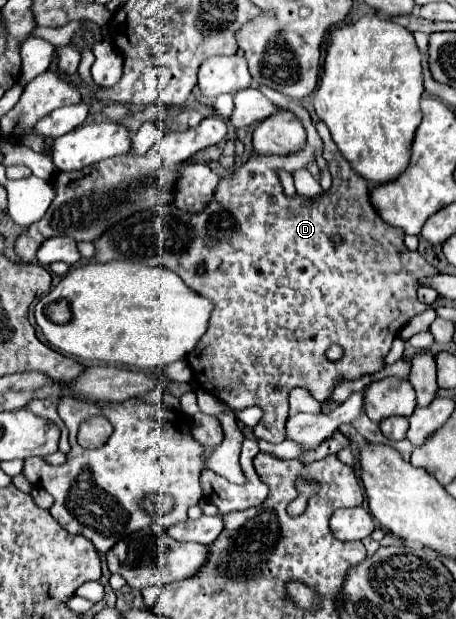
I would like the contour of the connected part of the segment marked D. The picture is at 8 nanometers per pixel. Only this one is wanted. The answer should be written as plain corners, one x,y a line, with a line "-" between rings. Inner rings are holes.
263,84
258,90
274,104
293,110
305,126
307,144
297,156
287,158
287,162
275,162
275,156
251,156
247,164
221,178
213,202
203,212
187,214
179,208
173,210
171,206
157,206
143,214
133,214
119,222
119,226
107,230
103,238
95,240
95,248
97,262
129,260
147,266
165,266
187,282
187,288
215,304
207,332
187,356
187,362
195,372
193,380
233,410
259,406
263,410
263,418
253,428
257,440
279,444
287,438
285,410
289,392
293,388
305,388
315,400
325,402
343,380
349,382
365,374
379,372
385,366
383,360
399,330
413,316
429,308
417,298
419,282
433,278
439,272
419,252
407,250
403,244
405,232
385,224
371,208
365,178
361,178
341,156
325,122
317,122
315,130
309,112
299,106
299,102
-
321,150
333,176
331,190
323,192
315,202
303,202
299,196
289,200
283,194
279,170
293,174
299,168
307,168
-
333,234
341,236
343,242
333,242
-
333,344
341,346
345,352
337,362
331,362
325,356

